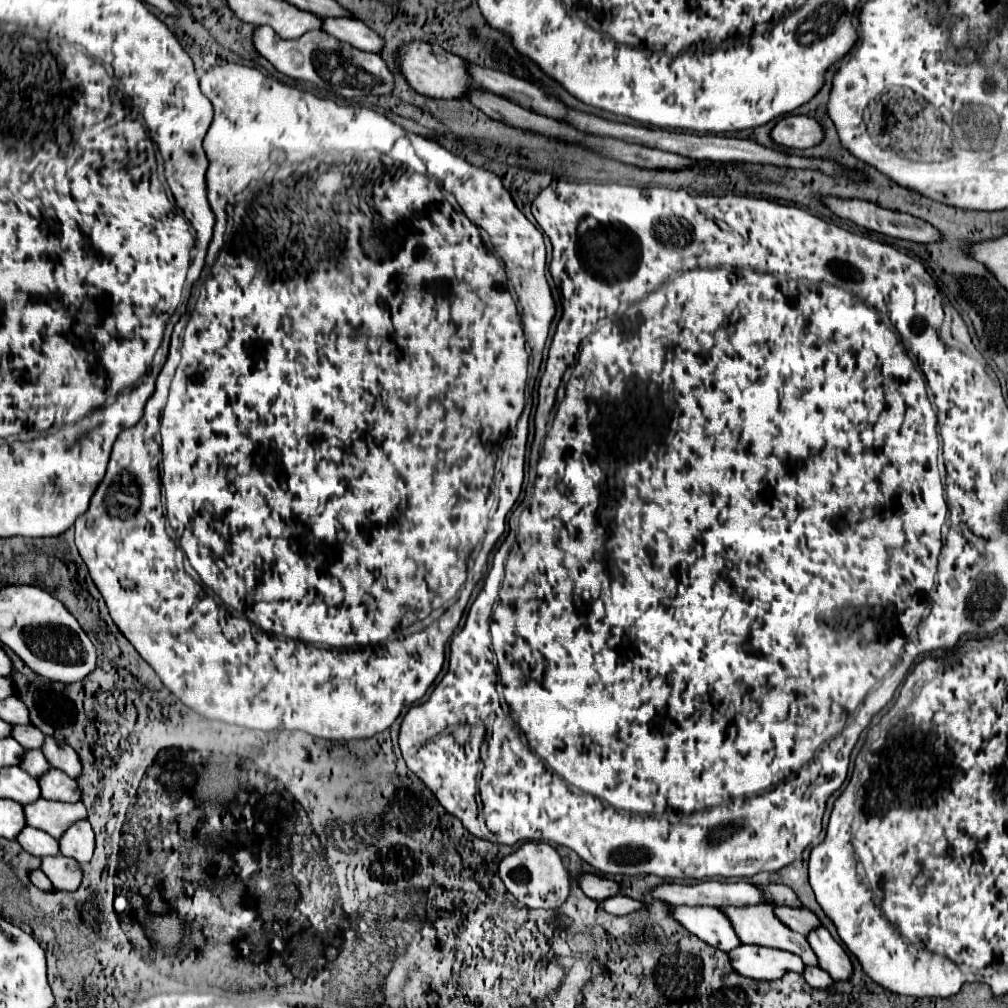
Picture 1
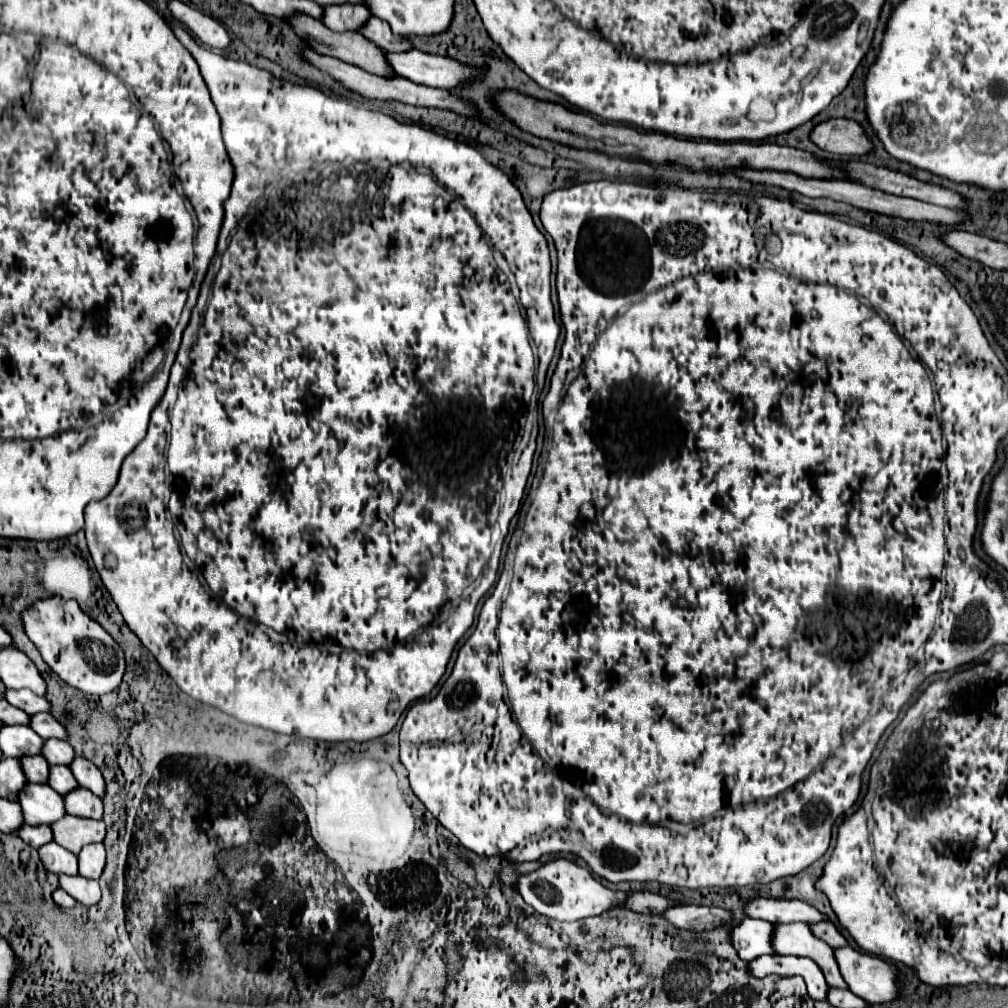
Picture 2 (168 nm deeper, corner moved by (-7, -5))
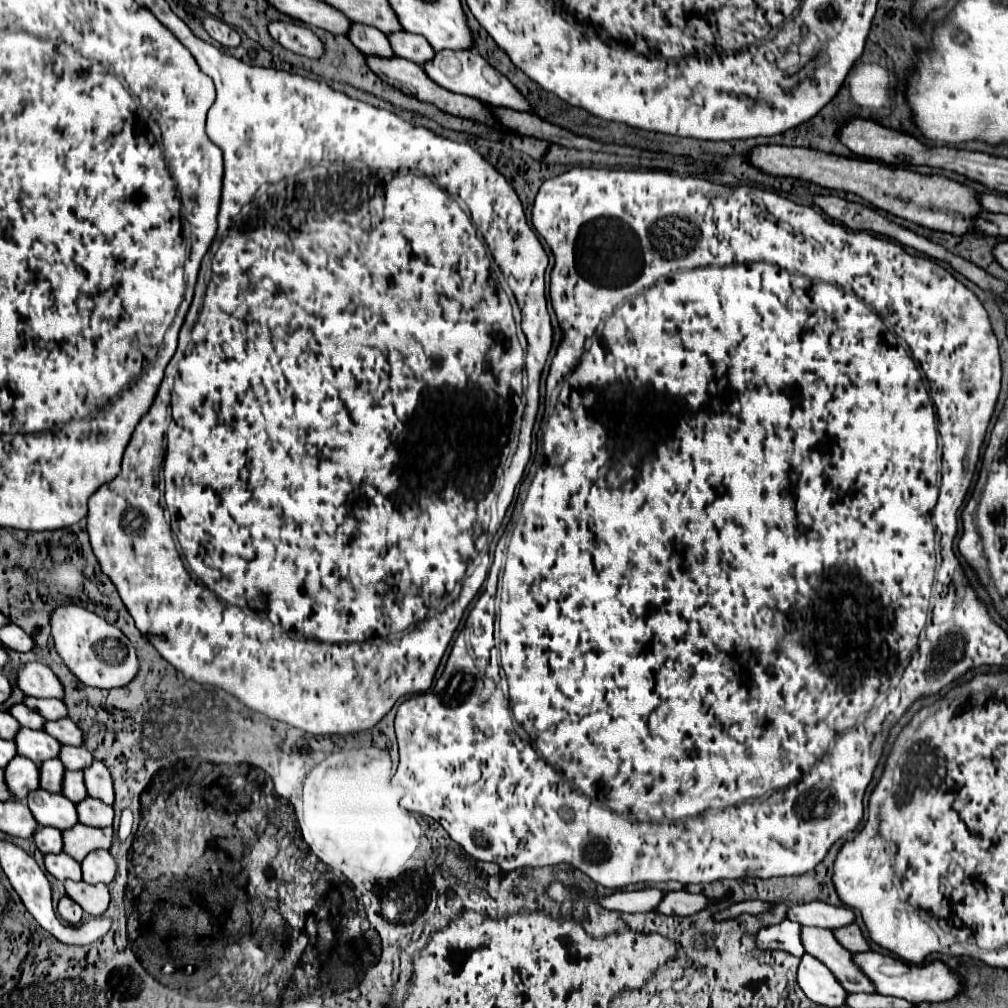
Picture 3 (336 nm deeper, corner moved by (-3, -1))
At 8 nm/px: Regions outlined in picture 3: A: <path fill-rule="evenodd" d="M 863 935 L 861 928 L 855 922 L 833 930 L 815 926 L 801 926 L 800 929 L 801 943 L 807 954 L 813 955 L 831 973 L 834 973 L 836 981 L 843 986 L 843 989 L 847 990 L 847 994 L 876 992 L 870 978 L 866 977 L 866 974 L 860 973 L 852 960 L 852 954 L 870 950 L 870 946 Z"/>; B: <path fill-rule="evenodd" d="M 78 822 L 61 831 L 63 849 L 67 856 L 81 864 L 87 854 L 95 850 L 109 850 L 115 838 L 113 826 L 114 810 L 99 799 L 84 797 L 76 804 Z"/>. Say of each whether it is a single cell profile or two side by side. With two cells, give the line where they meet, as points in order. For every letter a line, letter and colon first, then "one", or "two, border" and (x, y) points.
A: two, border (832, 930), (834, 938), (852, 953)
B: two, border (78, 822), (81, 821), (90, 826), (111, 826)

